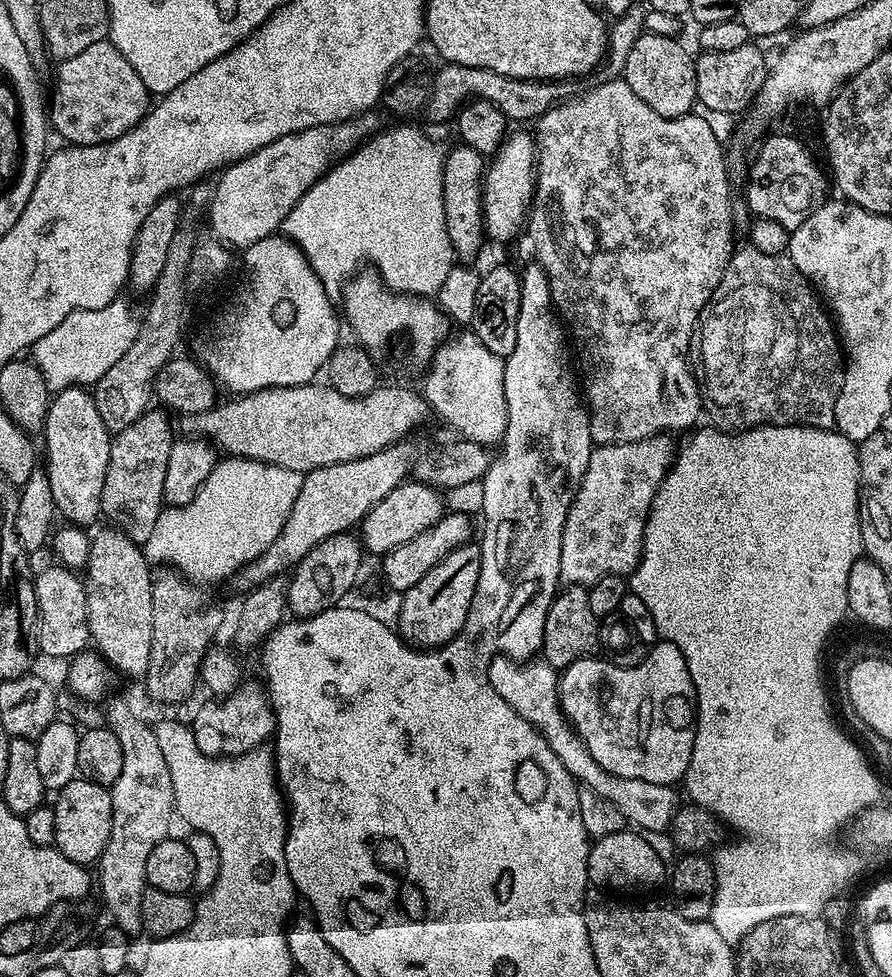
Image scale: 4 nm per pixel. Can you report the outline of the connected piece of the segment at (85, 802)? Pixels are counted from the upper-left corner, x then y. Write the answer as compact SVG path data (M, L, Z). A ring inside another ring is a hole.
M75 778L59 790L54 800L54 845L70 862L92 866L106 850L112 829L112 793L105 785Z

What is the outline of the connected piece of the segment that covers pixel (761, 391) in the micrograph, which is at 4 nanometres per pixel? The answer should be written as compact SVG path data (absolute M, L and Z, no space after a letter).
M750 246L737 247L728 260L728 268L724 277L708 299L708 307L704 309L698 321L698 344L700 340L700 364L704 367L702 376L702 408L709 416L711 423L721 432L749 432L751 428L762 428L770 424L802 424L805 428L835 429L834 406L838 402L838 394L844 381L844 361L846 359L837 329L822 303L821 297L814 291L808 277L801 274L798 266L794 266L787 254L762 254L762 250L754 250Z

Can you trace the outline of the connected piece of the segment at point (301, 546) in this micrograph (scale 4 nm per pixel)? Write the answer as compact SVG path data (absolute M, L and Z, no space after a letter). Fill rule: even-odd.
M401 442L366 458L322 466L307 473L298 490L298 498L294 498L292 513L286 518L286 526L282 526L278 538L270 542L270 546L258 559L252 560L236 573L234 584L243 590L251 590L273 576L284 576L295 568L299 560L306 558L306 554L310 554L318 542L339 532L355 529L365 514L378 506L386 494L390 494L390 490L409 479L417 455L417 449L412 449L408 442Z

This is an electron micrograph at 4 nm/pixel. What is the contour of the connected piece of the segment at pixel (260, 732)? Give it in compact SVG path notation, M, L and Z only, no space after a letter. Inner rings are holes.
M248 688L237 690L221 699L216 704L204 704L196 712L196 717L190 720L190 727L194 734L194 742L207 756L217 758L231 758L241 756L252 748L265 743L264 740L273 735L274 728L270 720L270 704L263 691L255 692ZM268 720L268 724L266 723Z

